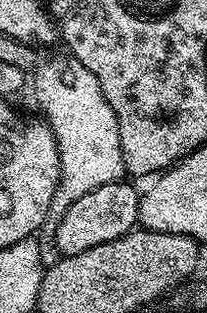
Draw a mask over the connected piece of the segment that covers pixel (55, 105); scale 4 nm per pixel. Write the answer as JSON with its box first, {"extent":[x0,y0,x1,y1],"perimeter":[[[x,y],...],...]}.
{"extent":[31,53,126,217],"perimeter":[[[62,53],[58,59],[46,58],[32,76],[31,87],[37,90],[37,103],[42,111],[40,114],[52,129],[61,154],[61,180],[49,206],[50,216],[60,217],[72,203],[83,197],[83,193],[91,193],[91,189],[99,189],[99,185],[114,183],[126,174],[123,152],[119,145],[119,125],[115,121],[111,105],[107,105],[103,97],[103,89],[99,89],[99,81],[95,81],[95,73],[91,73],[87,65],[68,54]]]}

